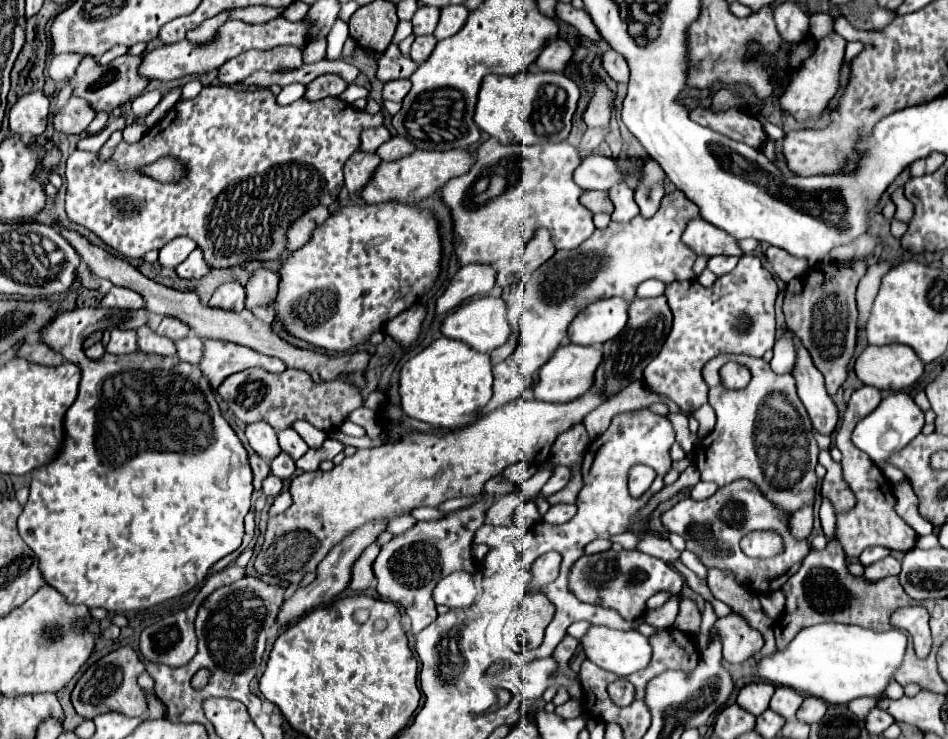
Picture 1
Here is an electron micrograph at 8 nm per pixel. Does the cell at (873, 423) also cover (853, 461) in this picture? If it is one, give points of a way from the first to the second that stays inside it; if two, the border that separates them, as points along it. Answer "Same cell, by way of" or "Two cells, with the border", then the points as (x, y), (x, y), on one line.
Two cells, with the border (875, 463), (872, 462), (872, 459), (865, 452), (862, 452), (853, 444), (851, 436), (856, 424), (862, 418), (871, 414), (878, 405)

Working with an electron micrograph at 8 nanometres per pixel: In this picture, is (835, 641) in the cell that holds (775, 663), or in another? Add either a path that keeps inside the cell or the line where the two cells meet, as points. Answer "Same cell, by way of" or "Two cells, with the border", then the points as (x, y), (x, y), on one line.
Same cell, by way of (806, 663)

